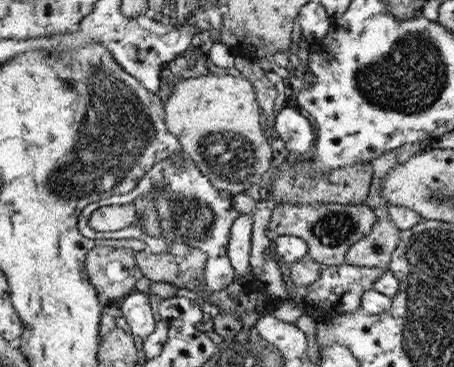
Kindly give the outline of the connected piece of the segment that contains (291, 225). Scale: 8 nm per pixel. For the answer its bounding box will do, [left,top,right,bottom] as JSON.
[266,202,377,265]

